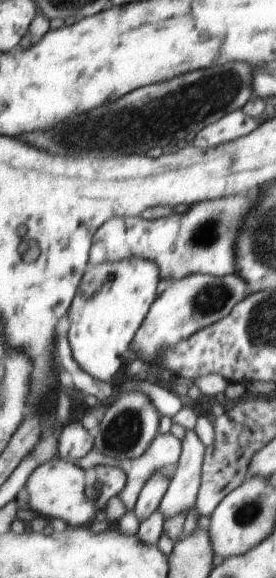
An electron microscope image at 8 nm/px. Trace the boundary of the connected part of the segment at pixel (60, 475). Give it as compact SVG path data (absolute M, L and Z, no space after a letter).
M60 455L48 463L44 463L31 474L26 483L28 490L28 504L36 514L46 516L50 521L62 519L68 526L82 527L86 523L92 523L98 513L97 499L88 497L86 493L88 477L86 470L82 469L77 462L68 461Z

